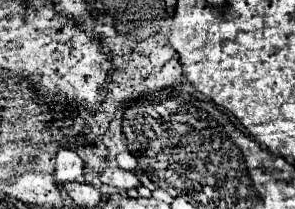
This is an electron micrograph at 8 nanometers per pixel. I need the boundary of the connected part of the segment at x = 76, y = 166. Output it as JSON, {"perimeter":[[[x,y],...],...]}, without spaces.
{"perimeter":[[[58,148],[54,178],[60,182],[70,182],[70,180],[78,180],[82,172],[84,172],[82,158],[70,148]]]}

